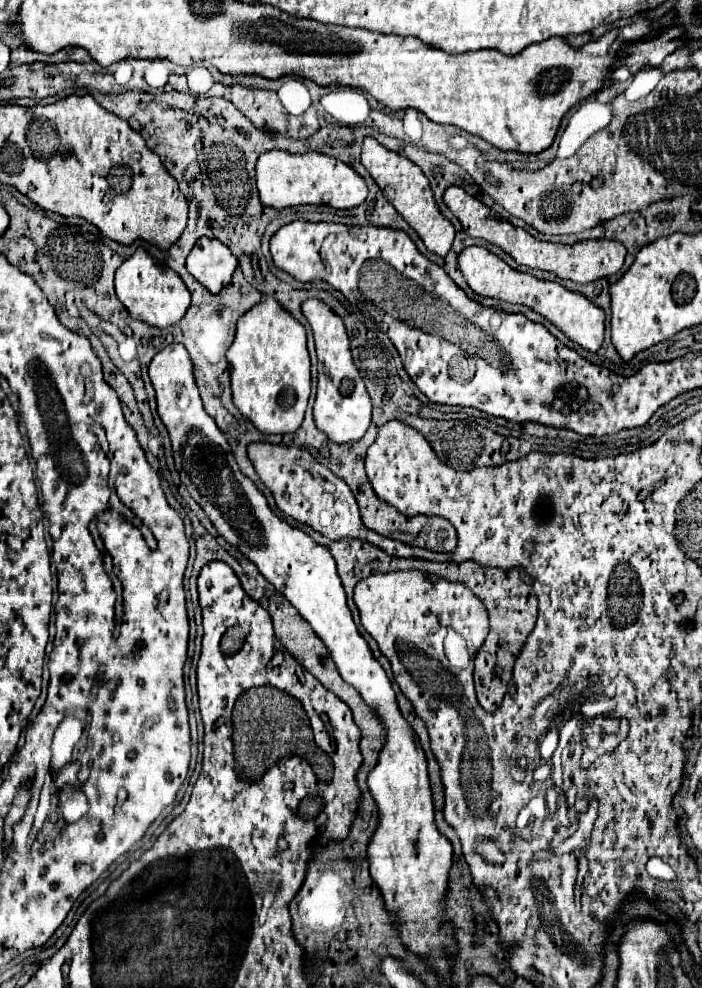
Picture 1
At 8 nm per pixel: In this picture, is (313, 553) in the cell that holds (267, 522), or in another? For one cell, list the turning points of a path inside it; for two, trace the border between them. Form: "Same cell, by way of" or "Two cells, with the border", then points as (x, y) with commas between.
Same cell, by way of (312, 554)

